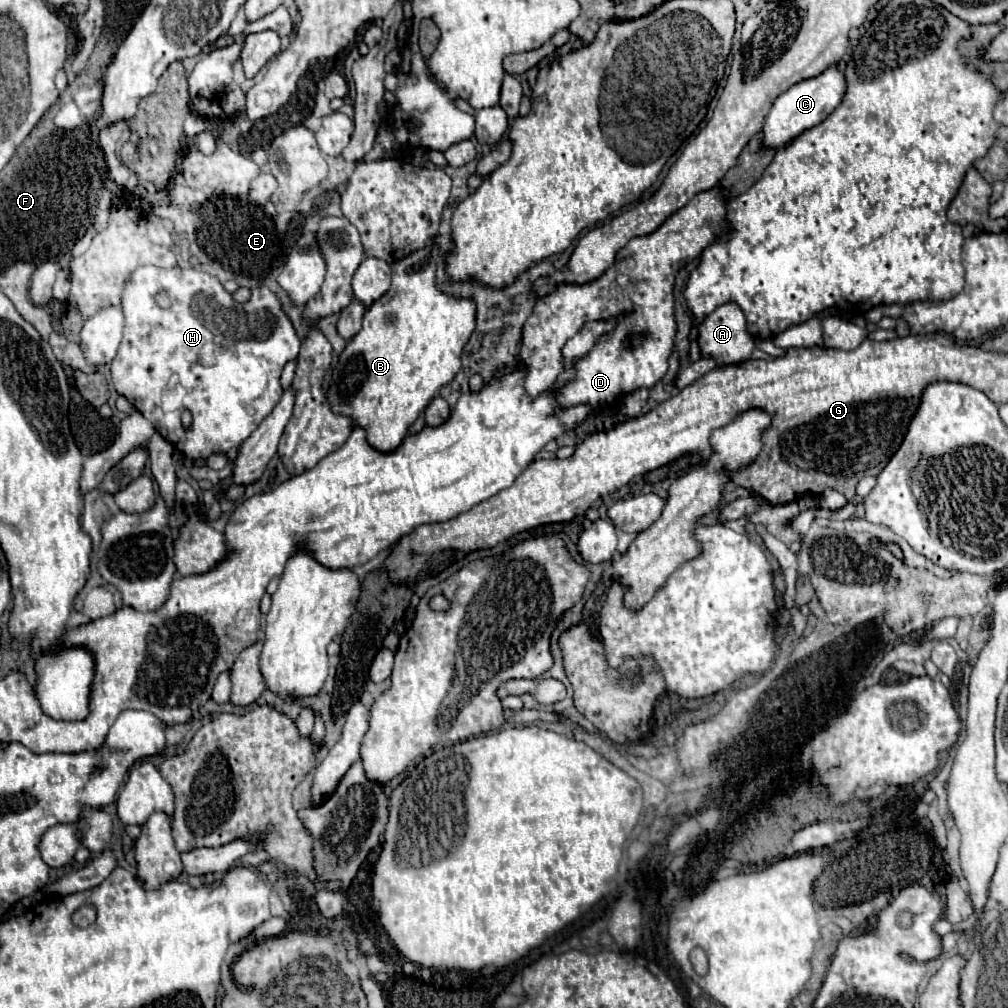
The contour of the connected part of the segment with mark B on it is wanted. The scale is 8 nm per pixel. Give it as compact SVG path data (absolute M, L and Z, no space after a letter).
M431 237L423 249L417 249L417 251L409 253L407 257L403 257L401 261L397 261L397 263L391 265L391 287L389 287L389 291L387 291L381 299L377 299L377 301L365 311L363 329L347 343L345 351L343 351L341 357L339 357L337 367L335 367L335 371L333 371L333 383L331 383L329 389L327 389L327 399L329 399L331 407L333 407L333 411L343 413L343 415L349 415L349 417L355 419L355 425L357 425L357 427L365 427L365 431L369 431L369 443L373 443L373 447L381 447L381 451L393 451L393 447L399 447L401 441L403 441L405 435L407 435L409 425L417 419L417 415L429 405L429 401L439 393L439 389L457 375L457 371L461 369L461 351L463 351L463 347L467 345L467 341L469 341L469 337L471 337L471 331L475 329L475 313L477 313L475 301L473 301L473 299L465 299L465 297L445 295L445 293L441 293L441 291L437 289L437 285L435 285L435 271L437 271L437 263L435 263L435 261L437 261L437 255L439 255L439 245L435 243L435 237Z

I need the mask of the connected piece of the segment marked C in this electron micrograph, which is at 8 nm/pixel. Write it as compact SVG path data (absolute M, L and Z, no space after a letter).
M837 65L827 67L817 77L803 79L803 81L795 83L793 87L789 87L785 93L781 93L775 99L771 111L769 111L767 119L765 119L765 125L763 125L763 135L765 135L763 143L767 147L779 149L785 143L789 143L789 139L795 139L801 131L805 131L809 127L815 127L817 123L821 123L843 101L845 89L847 89L847 81L845 81L843 71Z

